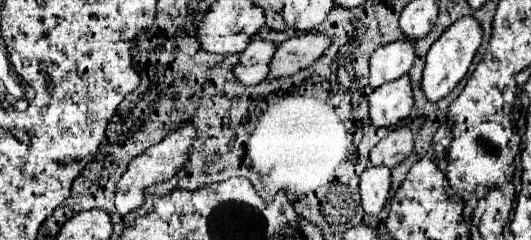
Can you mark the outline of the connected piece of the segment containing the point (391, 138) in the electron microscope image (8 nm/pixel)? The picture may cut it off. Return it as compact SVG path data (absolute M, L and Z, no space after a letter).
M398 128L390 130L384 140L380 140L372 152L370 152L370 164L372 166L386 166L394 168L398 166L404 158L410 156L414 148L414 136L408 128Z

